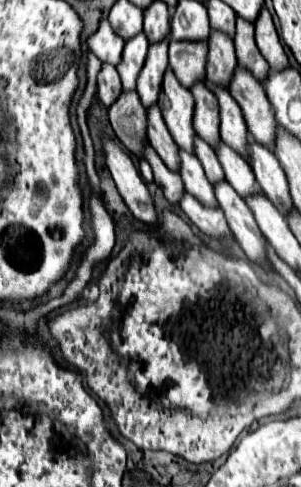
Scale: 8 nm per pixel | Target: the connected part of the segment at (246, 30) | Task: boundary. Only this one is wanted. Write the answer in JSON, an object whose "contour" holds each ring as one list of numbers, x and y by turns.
{"contour":[[237,19,237,35,235,35,235,49,237,49,237,61,239,67,251,71,251,75,265,83,269,65,265,63,263,55,257,51,257,45,253,41,253,23,245,23]]}

